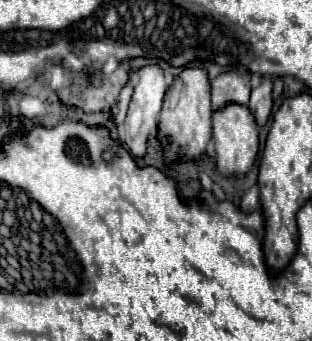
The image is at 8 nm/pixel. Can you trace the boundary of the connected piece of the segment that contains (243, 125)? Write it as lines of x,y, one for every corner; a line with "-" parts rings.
232,103
216,109
212,113
212,133
216,141
216,167
220,173
230,175
230,173
246,173
258,153
258,123
248,109
248,105

